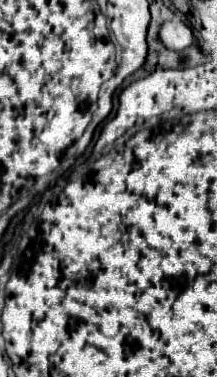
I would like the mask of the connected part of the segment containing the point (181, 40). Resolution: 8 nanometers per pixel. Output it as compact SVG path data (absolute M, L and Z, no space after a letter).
M166 21L160 27L160 41L172 51L182 51L192 43L192 31L182 21Z

